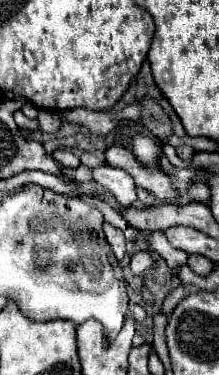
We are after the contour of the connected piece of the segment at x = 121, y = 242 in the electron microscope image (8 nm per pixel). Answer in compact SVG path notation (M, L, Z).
M103 224L103 232L105 232L107 242L111 244L115 256L121 260L125 256L125 236L123 236L123 232L117 230L117 228L113 228L111 224Z

